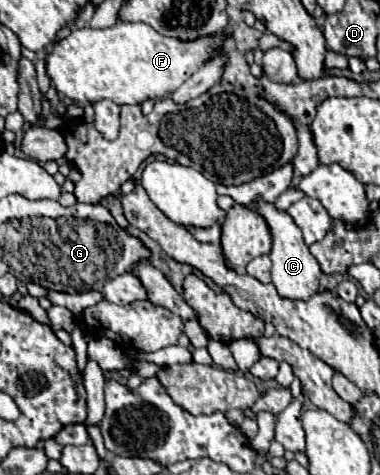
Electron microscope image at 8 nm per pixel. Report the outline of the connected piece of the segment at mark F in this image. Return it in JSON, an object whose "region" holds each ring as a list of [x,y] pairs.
{"region":[[[118,21],[116,25],[108,29],[92,29],[92,27],[82,27],[74,29],[68,37],[56,41],[44,61],[46,61],[46,73],[52,81],[52,87],[70,97],[76,103],[96,103],[100,99],[112,99],[118,105],[134,105],[142,103],[146,99],[158,99],[170,95],[174,89],[178,89],[196,69],[202,65],[202,61],[210,59],[216,49],[210,47],[210,41],[214,37],[202,37],[198,41],[178,41],[172,37],[162,37],[150,25],[146,23],[122,23]]]}

